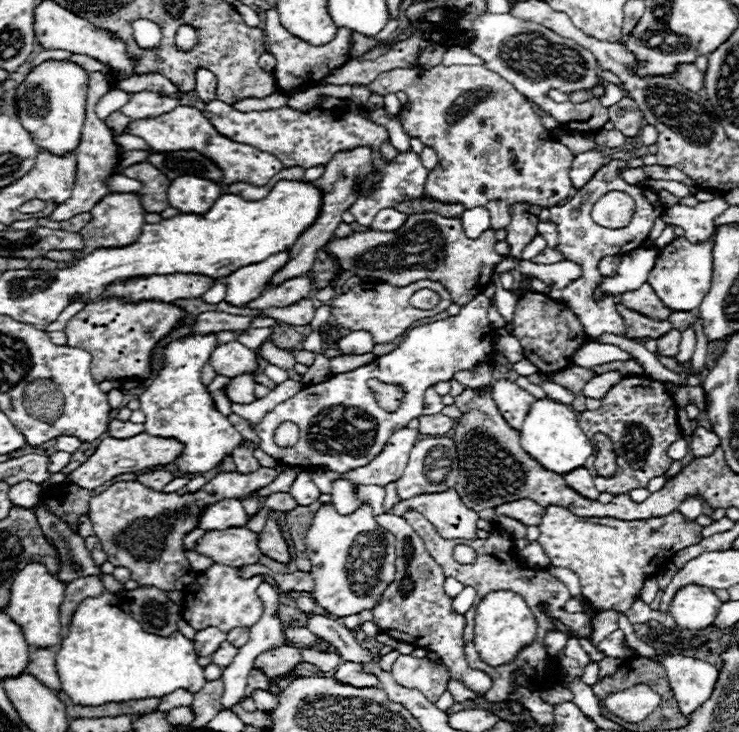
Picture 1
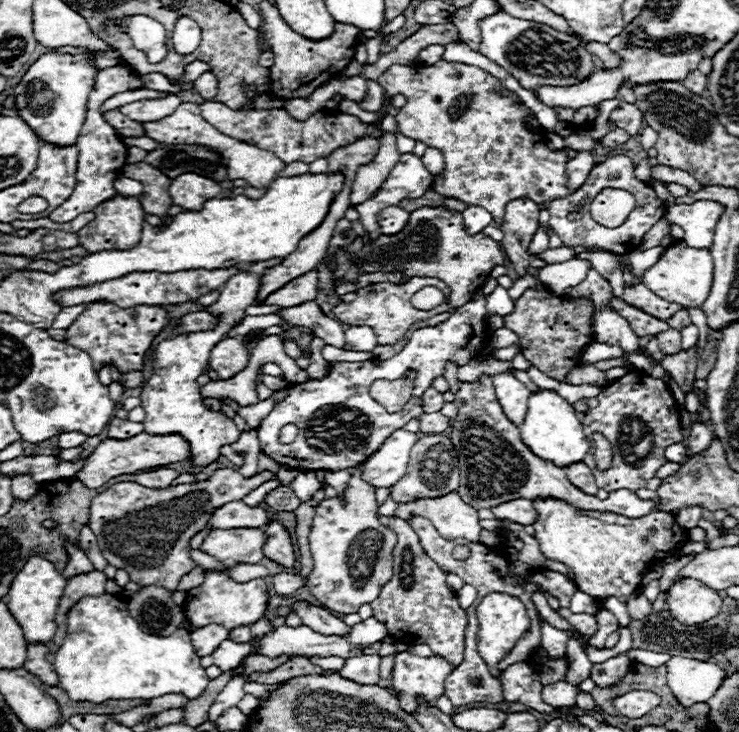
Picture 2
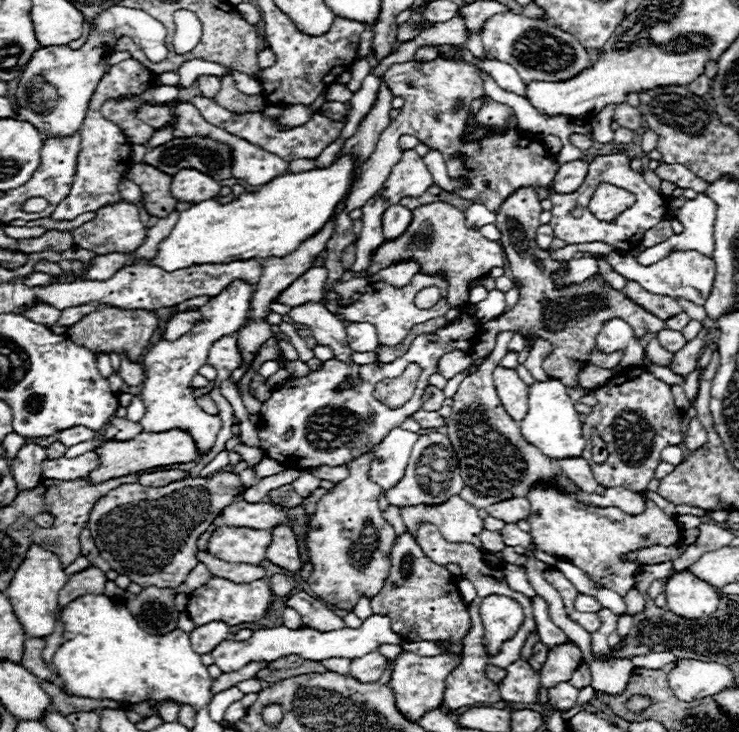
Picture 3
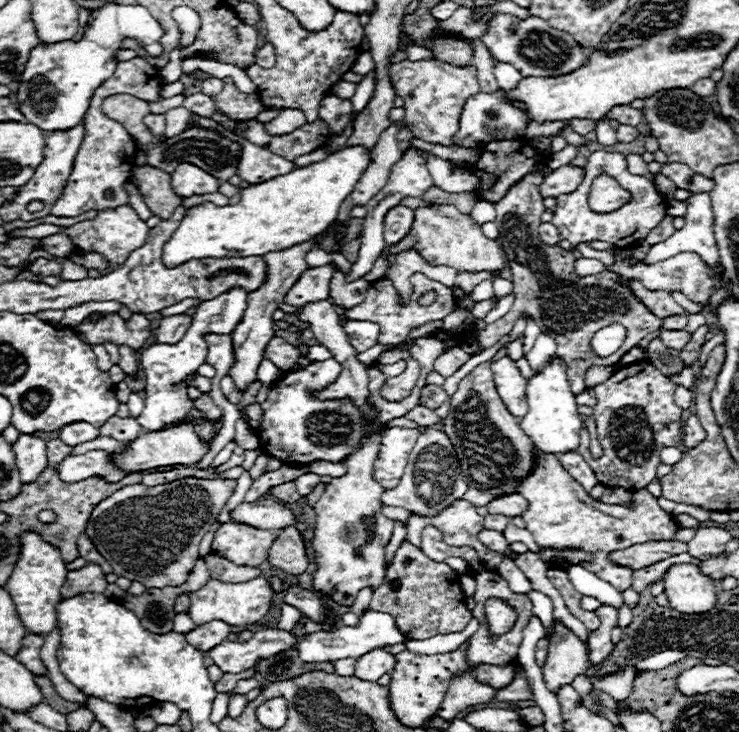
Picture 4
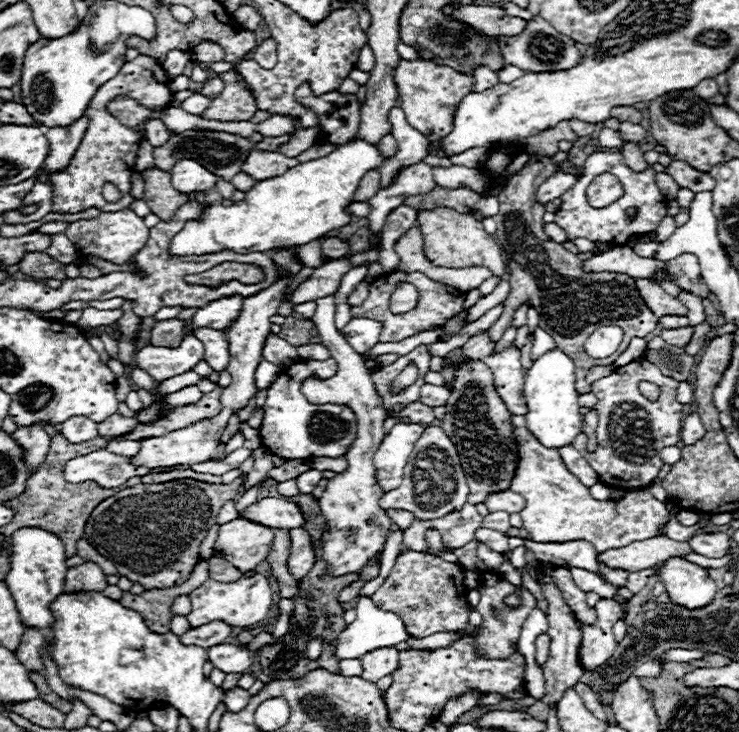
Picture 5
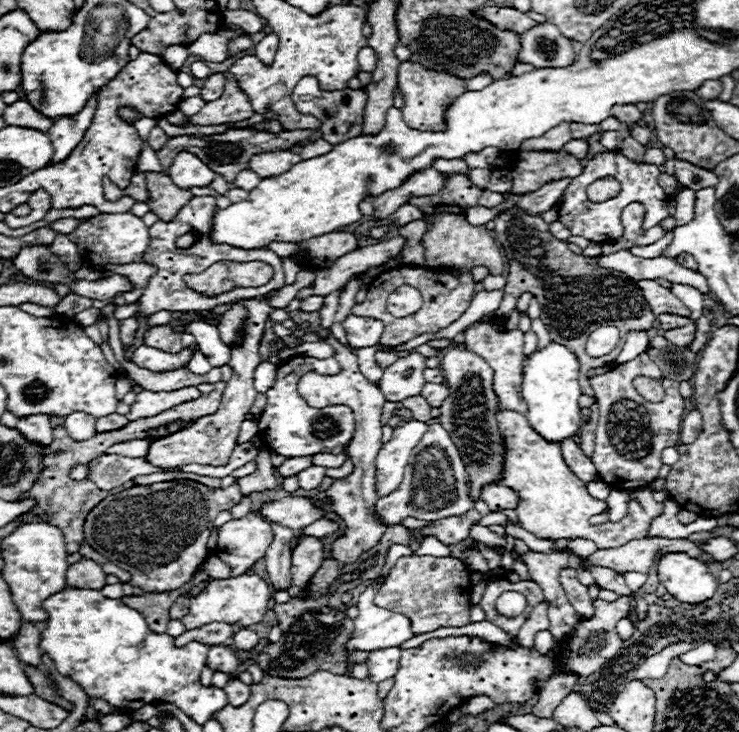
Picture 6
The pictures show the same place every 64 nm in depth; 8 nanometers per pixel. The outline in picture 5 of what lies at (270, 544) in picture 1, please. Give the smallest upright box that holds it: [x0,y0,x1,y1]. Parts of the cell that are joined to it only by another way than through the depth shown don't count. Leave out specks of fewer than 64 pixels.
[288,528,316,580]

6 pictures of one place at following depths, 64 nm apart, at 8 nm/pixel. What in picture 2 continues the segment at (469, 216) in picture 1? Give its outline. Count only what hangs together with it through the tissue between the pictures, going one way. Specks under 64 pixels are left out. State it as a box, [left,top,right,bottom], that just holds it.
[462,206,492,236]

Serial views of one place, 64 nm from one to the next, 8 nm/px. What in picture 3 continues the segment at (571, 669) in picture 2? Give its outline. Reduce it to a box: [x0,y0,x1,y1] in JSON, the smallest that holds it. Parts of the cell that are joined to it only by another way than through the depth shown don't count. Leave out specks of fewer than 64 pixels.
[570,658,590,688]

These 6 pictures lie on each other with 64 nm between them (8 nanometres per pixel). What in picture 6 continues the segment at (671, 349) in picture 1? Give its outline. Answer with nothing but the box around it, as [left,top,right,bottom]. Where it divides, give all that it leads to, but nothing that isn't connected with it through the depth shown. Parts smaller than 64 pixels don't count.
[664,322,696,346]

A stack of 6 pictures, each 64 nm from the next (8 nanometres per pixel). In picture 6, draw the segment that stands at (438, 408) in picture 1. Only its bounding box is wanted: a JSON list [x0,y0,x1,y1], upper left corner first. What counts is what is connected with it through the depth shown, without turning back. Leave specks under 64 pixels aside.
[422,382,450,406]

